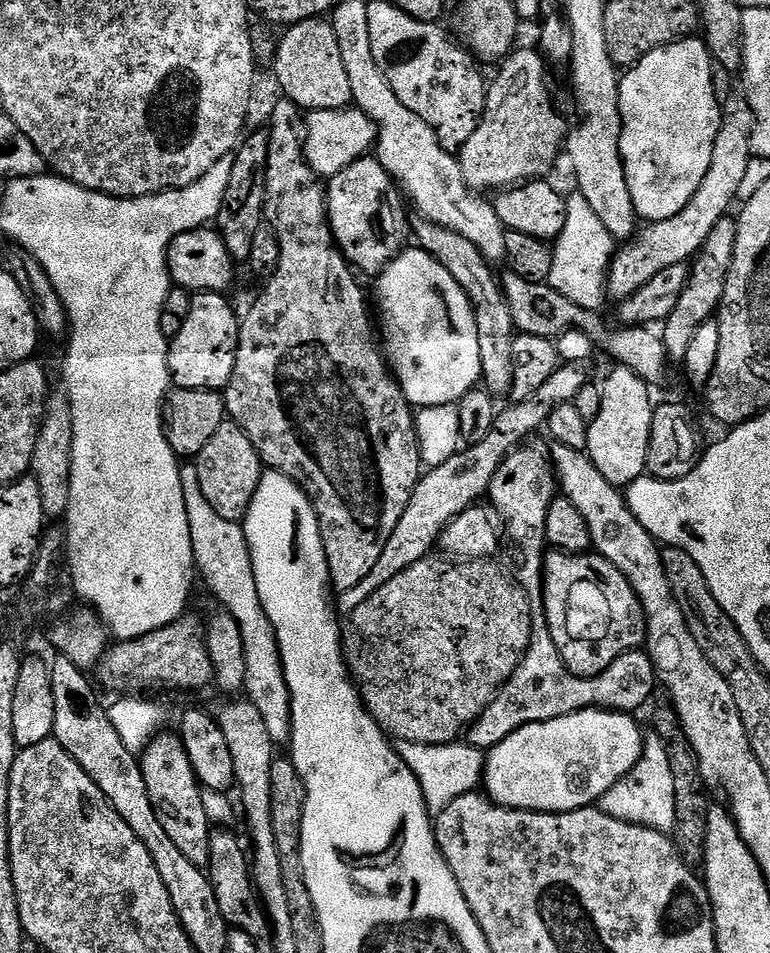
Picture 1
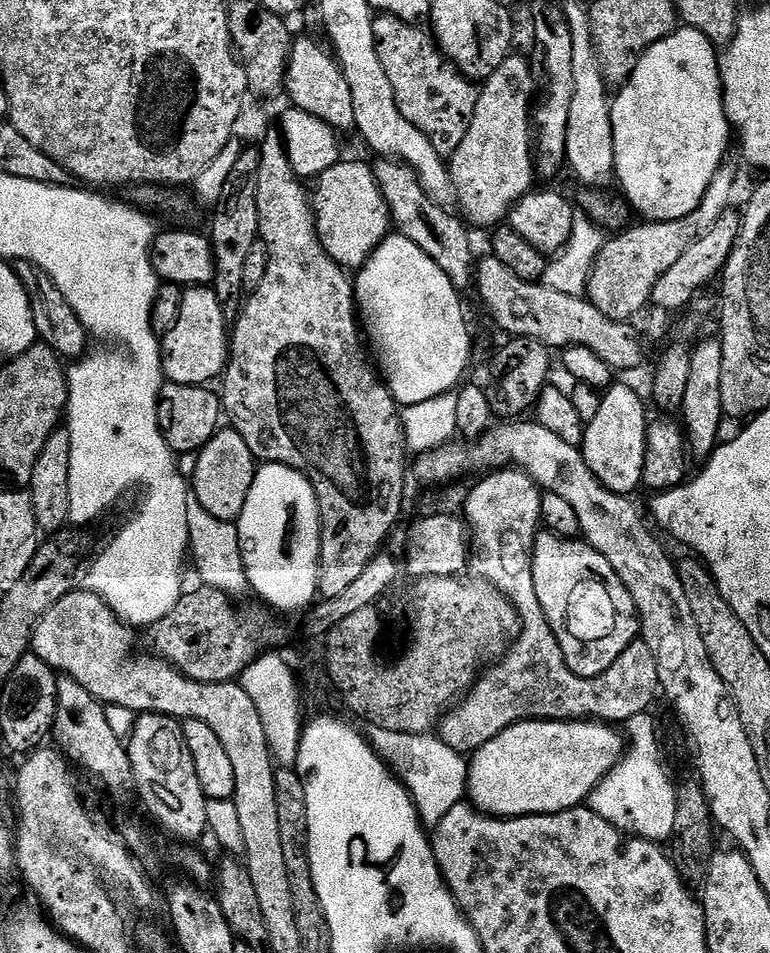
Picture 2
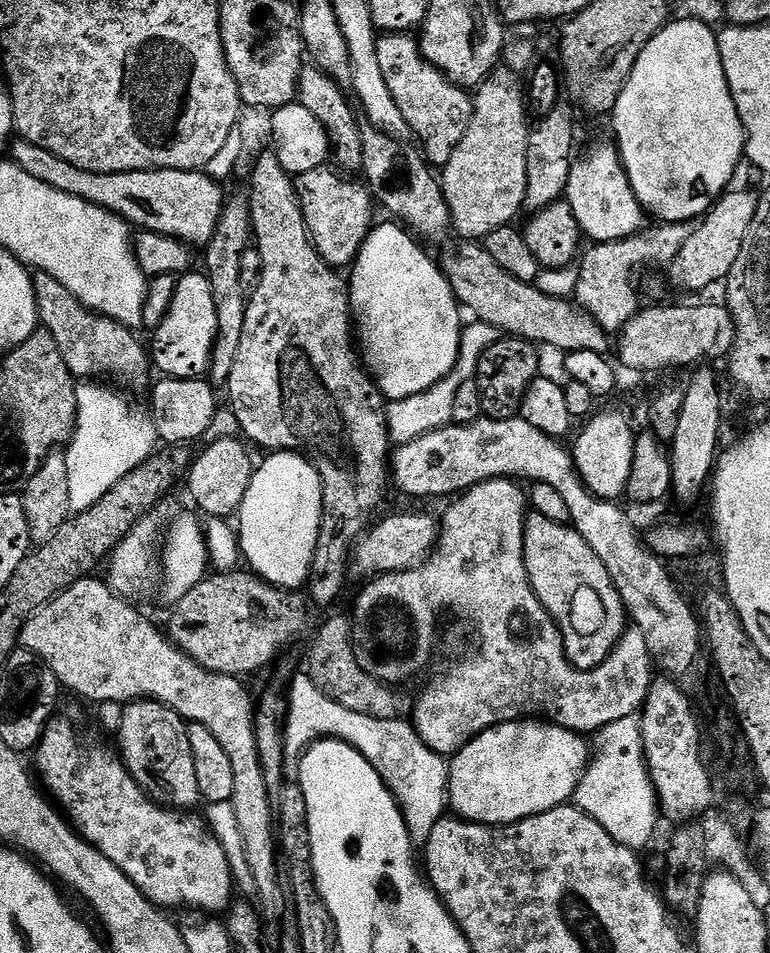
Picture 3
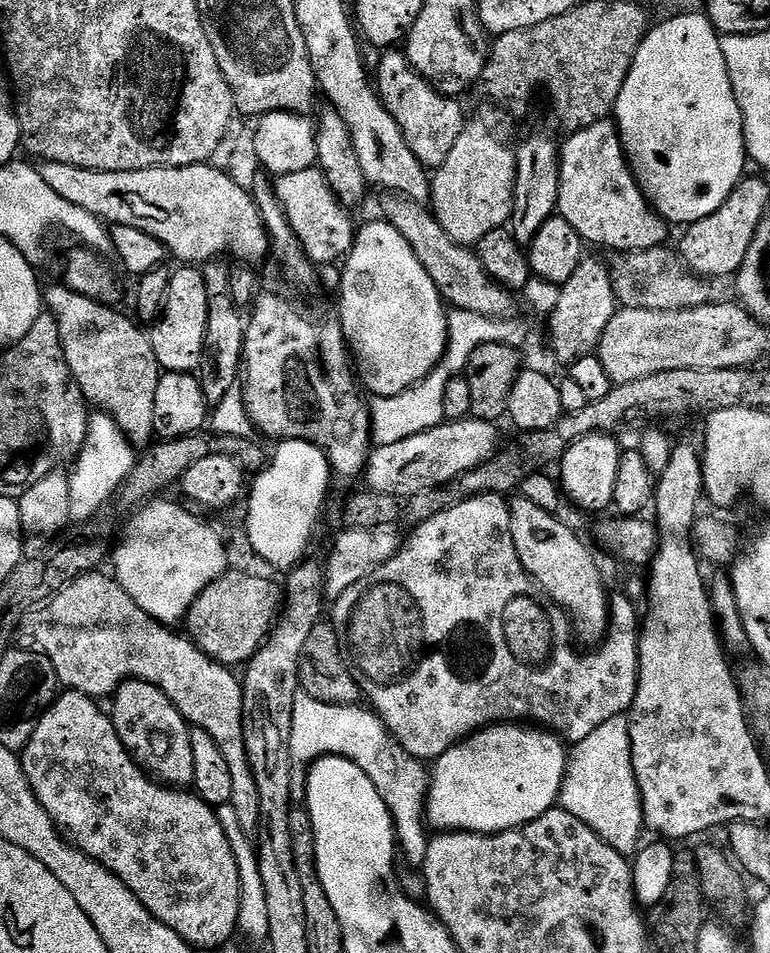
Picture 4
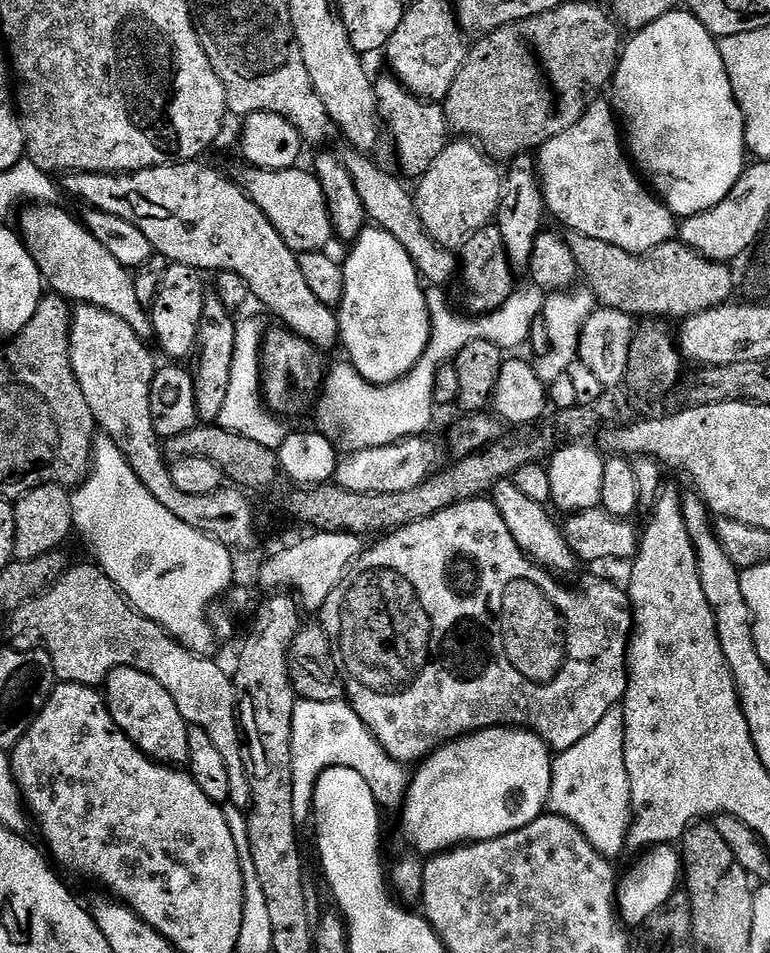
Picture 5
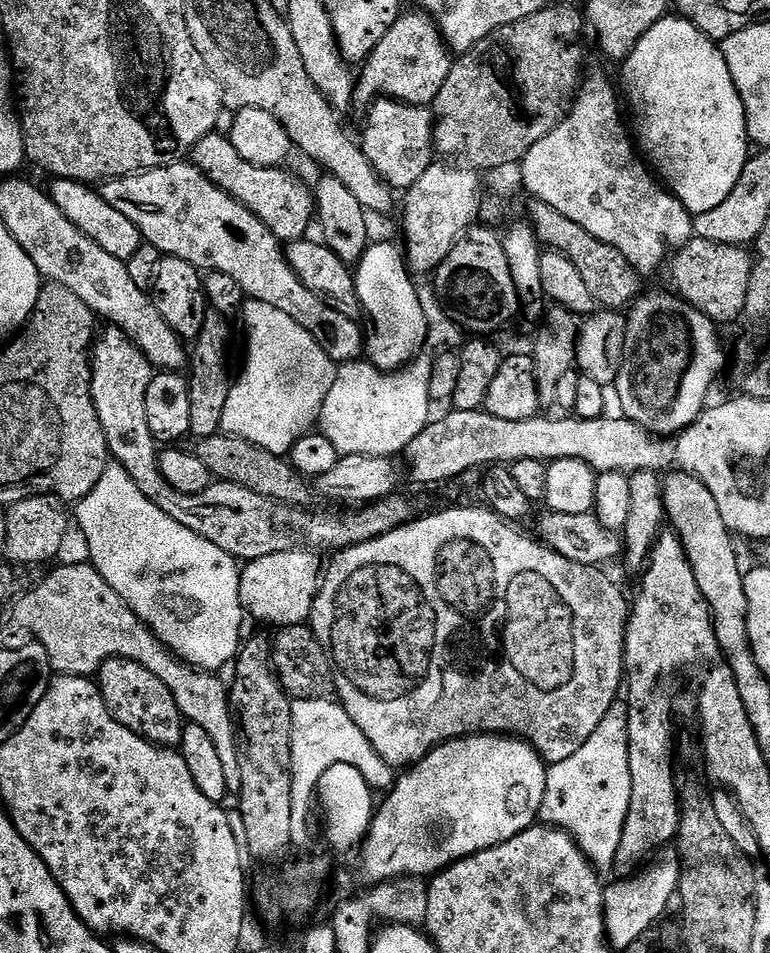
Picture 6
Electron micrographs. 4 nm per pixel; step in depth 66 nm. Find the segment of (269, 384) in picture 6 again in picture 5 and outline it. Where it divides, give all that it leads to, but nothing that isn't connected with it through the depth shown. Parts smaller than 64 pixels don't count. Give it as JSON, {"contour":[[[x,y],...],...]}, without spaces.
{"contour":[[[241,319],[236,325],[236,349],[234,350],[234,366],[230,370],[230,391],[226,394],[226,402],[222,406],[219,427],[230,430],[234,434],[242,434],[242,438],[251,438],[267,448],[279,449],[288,437],[289,429],[279,415],[273,414],[266,407],[262,395],[262,341],[266,335],[256,320]]]}

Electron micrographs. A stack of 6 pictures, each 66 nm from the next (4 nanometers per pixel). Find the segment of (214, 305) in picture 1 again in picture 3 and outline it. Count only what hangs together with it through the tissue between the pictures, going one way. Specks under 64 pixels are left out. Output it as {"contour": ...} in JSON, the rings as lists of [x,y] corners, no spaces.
{"contour":[[[189,270],[177,279],[174,302],[166,310],[166,318],[151,333],[150,360],[165,377],[198,380],[209,375],[212,366],[212,347],[218,330],[214,294],[207,275],[200,270]]]}

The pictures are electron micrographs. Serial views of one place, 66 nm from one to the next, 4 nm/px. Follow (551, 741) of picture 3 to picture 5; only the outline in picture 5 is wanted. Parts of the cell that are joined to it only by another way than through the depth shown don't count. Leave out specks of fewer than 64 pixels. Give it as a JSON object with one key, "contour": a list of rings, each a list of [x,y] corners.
{"contour":[[[483,728],[480,732],[469,732],[468,735],[444,744],[436,749],[431,756],[427,757],[419,765],[420,768],[411,777],[408,787],[408,794],[405,800],[402,813],[400,815],[400,828],[406,832],[406,838],[412,845],[420,848],[419,855],[424,858],[431,858],[437,854],[443,854],[457,846],[474,844],[478,840],[493,840],[499,836],[505,836],[511,832],[517,832],[526,827],[530,822],[534,822],[538,817],[545,815],[548,807],[548,795],[552,785],[552,762],[554,756],[543,738],[534,735],[523,728]]]}

